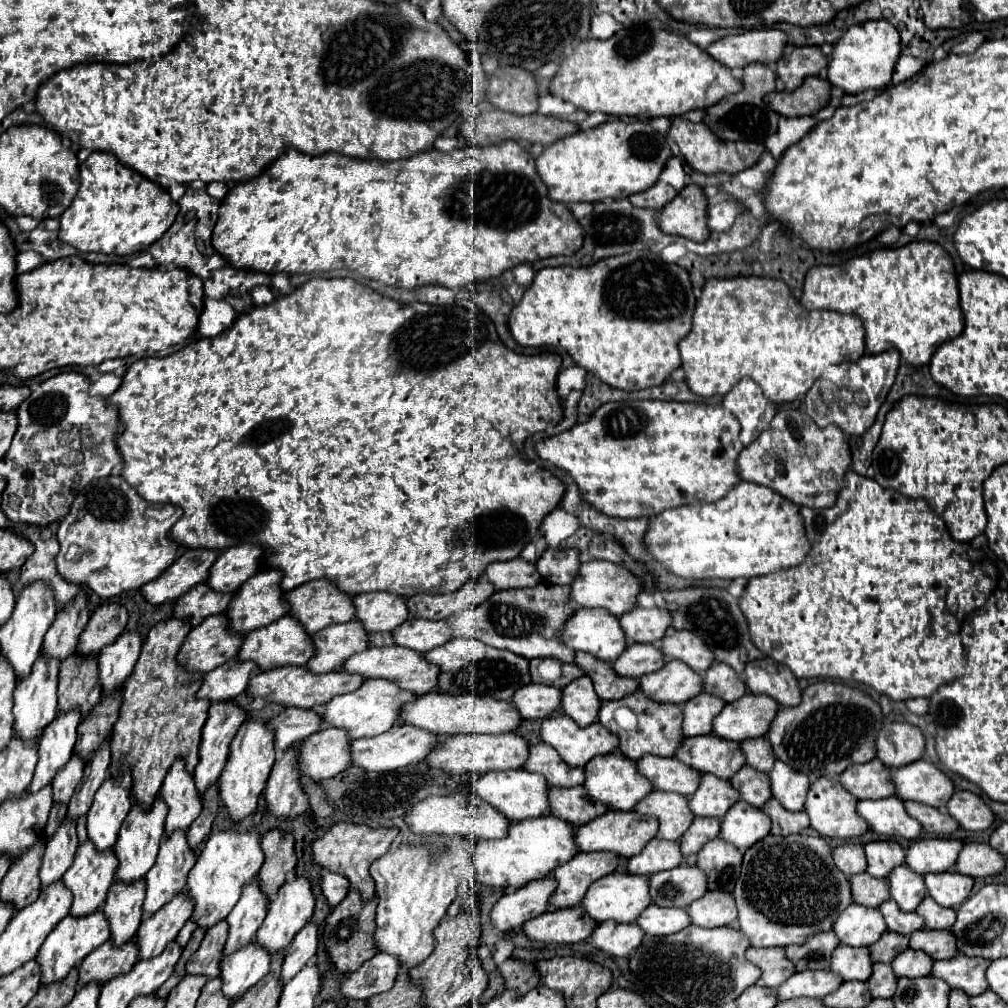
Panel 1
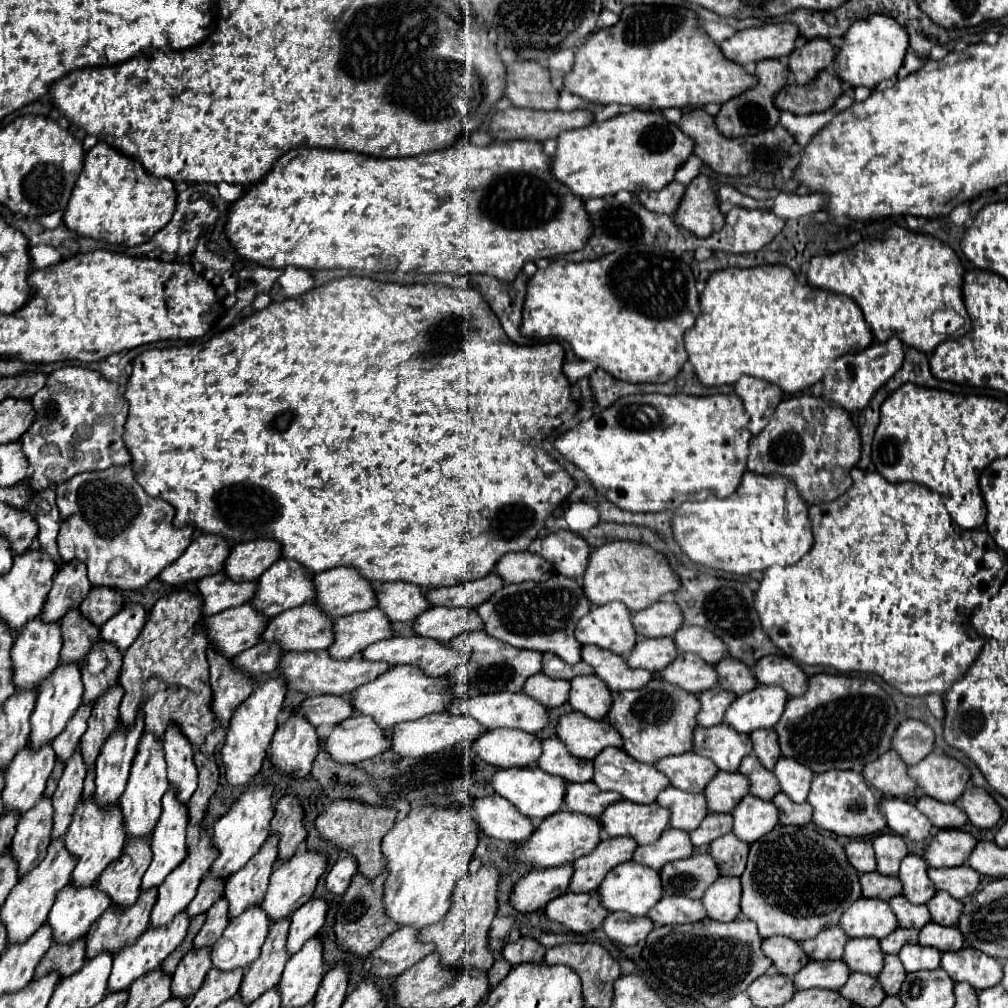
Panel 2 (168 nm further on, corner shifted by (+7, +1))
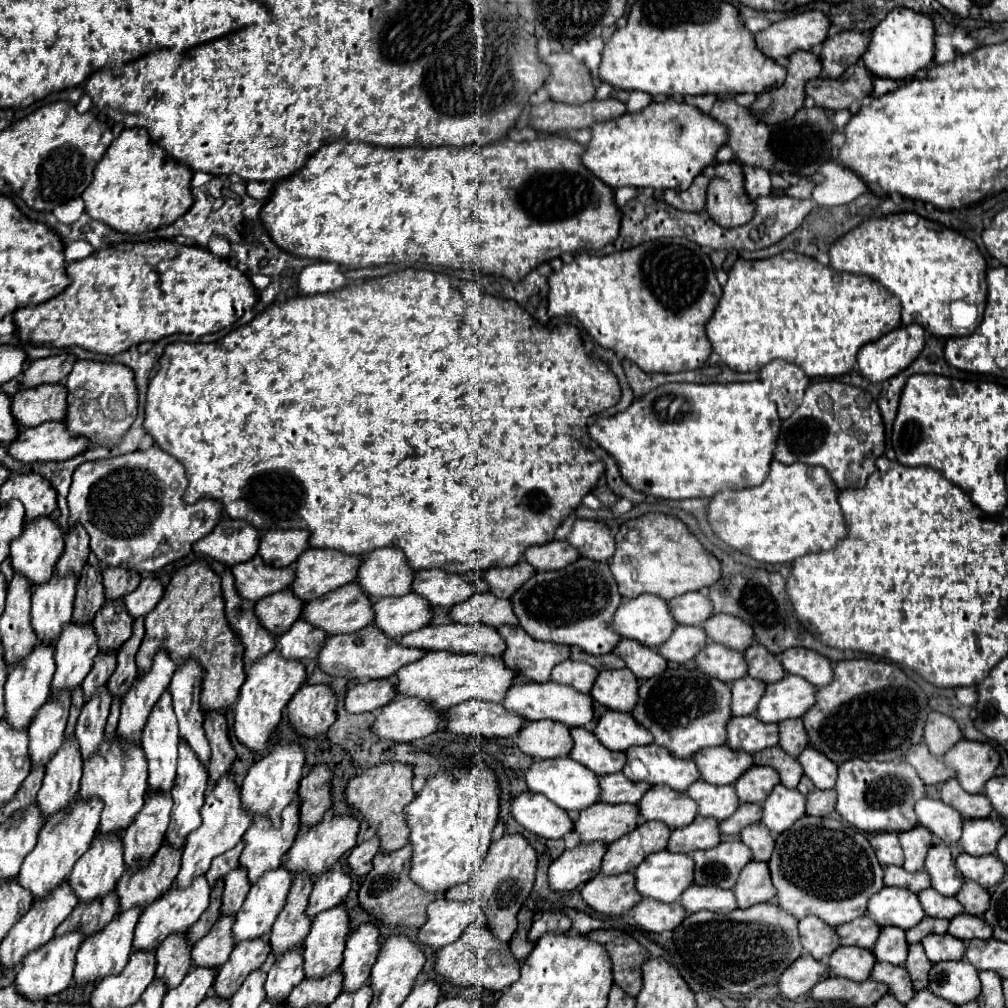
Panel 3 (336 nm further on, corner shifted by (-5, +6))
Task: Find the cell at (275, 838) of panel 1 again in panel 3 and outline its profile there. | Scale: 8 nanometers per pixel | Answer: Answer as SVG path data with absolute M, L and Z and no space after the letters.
M316 764L300 782L298 796L302 798L300 822L312 826L324 818L324 812L332 806L332 770L328 764Z

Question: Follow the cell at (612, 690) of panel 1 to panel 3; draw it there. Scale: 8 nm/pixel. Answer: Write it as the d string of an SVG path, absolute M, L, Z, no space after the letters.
M622 638L614 648L614 654L618 654L626 662L626 666L636 674L638 680L648 680L664 672L668 666L668 660L662 658L656 650L630 638Z

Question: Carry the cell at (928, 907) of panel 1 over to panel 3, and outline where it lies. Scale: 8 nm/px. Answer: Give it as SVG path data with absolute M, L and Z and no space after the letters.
M968 880L962 890L956 894L956 898L960 900L960 904L964 904L966 912L968 914L974 914L974 916L984 916L986 908L990 906L990 894L986 888L982 888L980 884Z

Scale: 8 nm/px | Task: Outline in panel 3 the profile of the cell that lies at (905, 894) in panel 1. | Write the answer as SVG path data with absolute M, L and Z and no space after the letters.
M946 844L932 846L926 856L928 874L932 876L932 888L944 896L956 896L964 884L964 876L956 870L950 848Z

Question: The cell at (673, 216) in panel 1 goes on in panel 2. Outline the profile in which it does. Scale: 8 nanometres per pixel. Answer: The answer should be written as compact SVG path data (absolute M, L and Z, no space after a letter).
M706 175L694 177L682 197L684 199L674 215L674 223L678 227L694 233L696 237L710 237L716 229L720 229L724 215L718 209L714 187Z

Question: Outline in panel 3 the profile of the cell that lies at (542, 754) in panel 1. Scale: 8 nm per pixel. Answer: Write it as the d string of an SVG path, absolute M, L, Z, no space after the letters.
M572 728L572 738L574 738L574 748L570 752L570 758L578 760L586 768L590 768L594 774L606 776L612 772L620 772L624 768L626 754L608 750L586 728Z

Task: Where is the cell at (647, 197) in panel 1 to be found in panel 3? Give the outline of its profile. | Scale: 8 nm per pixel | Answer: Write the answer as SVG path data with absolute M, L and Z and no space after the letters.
M700 174L700 176L696 176L696 180L692 182L692 186L688 190L666 190L664 200L676 210L702 212L706 208L708 184L710 184L710 178Z

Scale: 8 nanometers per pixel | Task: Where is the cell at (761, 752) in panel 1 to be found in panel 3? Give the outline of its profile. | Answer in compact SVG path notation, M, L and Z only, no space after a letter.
M802 718L782 720L780 722L780 748L790 756L798 756L808 746L808 732Z

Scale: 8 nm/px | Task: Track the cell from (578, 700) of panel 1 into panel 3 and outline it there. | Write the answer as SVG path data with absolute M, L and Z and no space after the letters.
M602 670L592 686L592 698L610 710L632 712L638 700L638 678L628 670Z

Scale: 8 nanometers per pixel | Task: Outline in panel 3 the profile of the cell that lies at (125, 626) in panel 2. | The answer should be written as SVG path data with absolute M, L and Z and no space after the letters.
M144 576L138 588L124 596L124 602L132 618L136 618L136 616L146 616L162 596L164 596L164 586L160 584L160 580L156 580L154 576Z

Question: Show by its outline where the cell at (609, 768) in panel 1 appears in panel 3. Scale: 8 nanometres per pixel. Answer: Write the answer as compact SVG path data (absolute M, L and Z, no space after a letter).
M632 746L626 754L628 760L622 772L628 780L644 780L652 786L668 784L678 792L686 792L690 784L700 780L700 772L690 758L676 758L662 746Z

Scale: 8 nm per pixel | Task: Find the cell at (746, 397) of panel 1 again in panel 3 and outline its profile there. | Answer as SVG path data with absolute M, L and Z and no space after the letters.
M784 360L768 362L760 370L760 380L770 386L770 396L776 402L782 420L786 420L800 406L804 390L810 384L810 378L802 368Z

